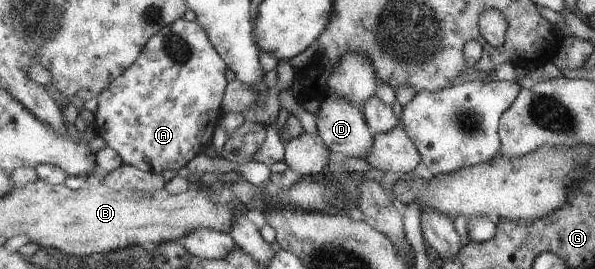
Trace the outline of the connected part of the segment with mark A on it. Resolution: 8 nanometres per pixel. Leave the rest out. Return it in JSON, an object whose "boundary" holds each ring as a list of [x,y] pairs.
{"boundary":[[[183,18],[169,27],[161,28],[143,48],[141,56],[121,76],[101,92],[97,98],[99,108],[94,113],[92,127],[103,137],[106,147],[115,150],[125,165],[144,172],[161,175],[167,170],[185,167],[192,159],[207,152],[223,116],[221,98],[227,88],[225,72],[228,64],[216,52],[203,26]]]}

